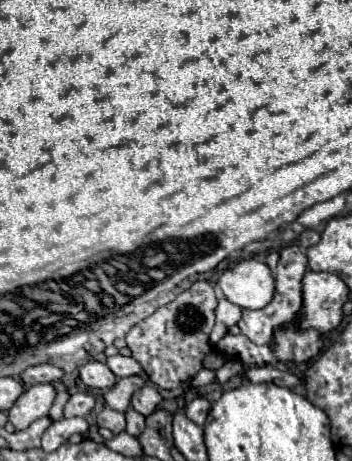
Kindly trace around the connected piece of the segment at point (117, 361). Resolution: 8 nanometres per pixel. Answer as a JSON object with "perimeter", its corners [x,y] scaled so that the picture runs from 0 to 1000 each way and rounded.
{"perimeter":[[[332,768],[332,772],[310,772],[298,790],[310,794],[310,803],[315,803],[332,820],[406,811],[406,803],[401,803],[395,785],[389,785],[389,781],[378,781],[372,772],[344,772],[344,768]]]}

